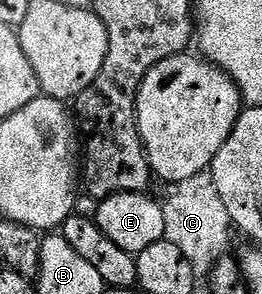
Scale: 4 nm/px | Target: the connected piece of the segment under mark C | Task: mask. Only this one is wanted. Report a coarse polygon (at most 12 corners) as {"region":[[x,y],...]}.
{"region":[[209,169],[171,189],[165,234],[195,277],[227,252],[232,225]]}

